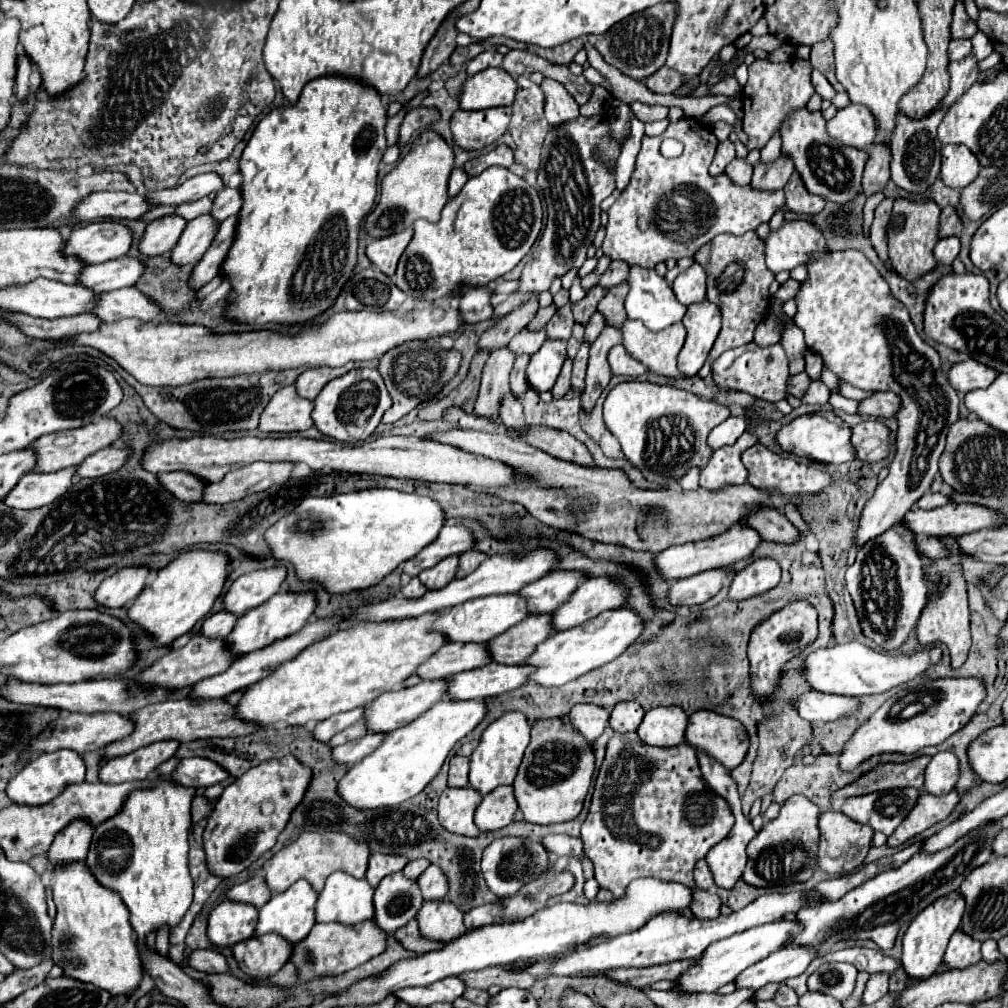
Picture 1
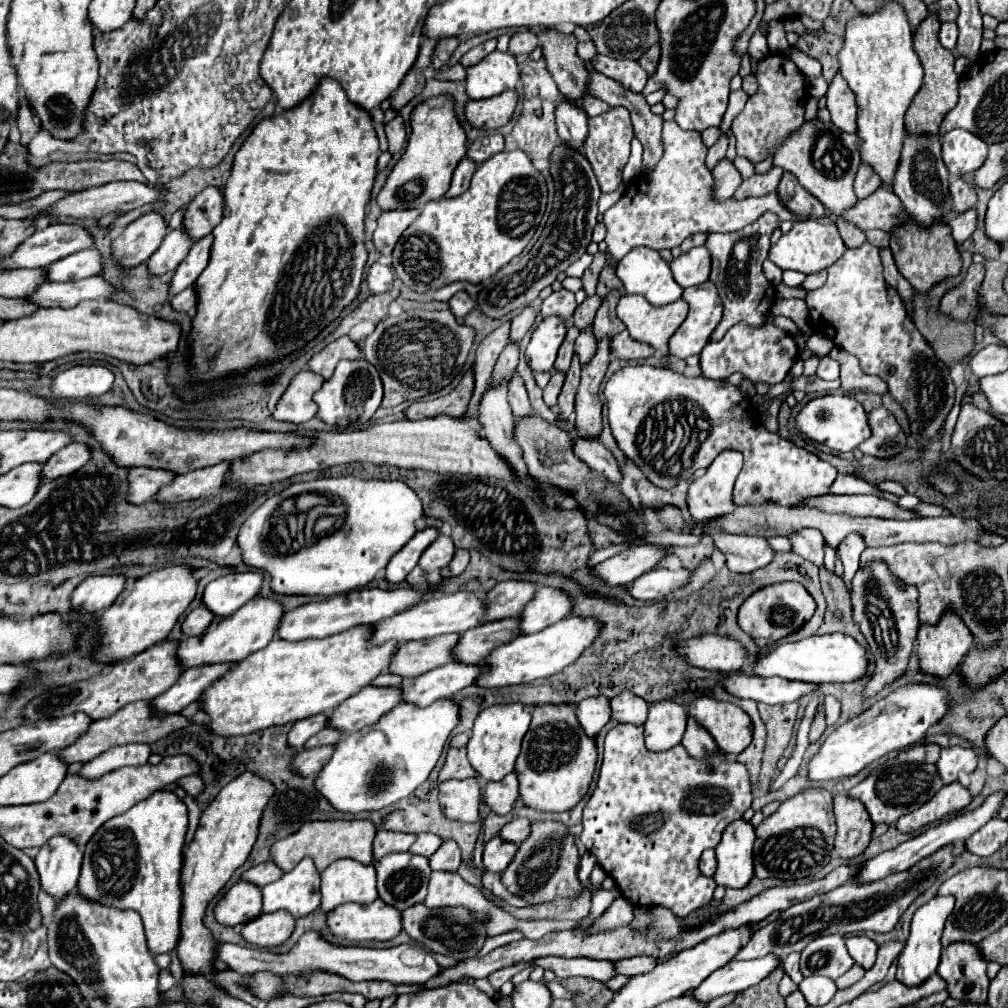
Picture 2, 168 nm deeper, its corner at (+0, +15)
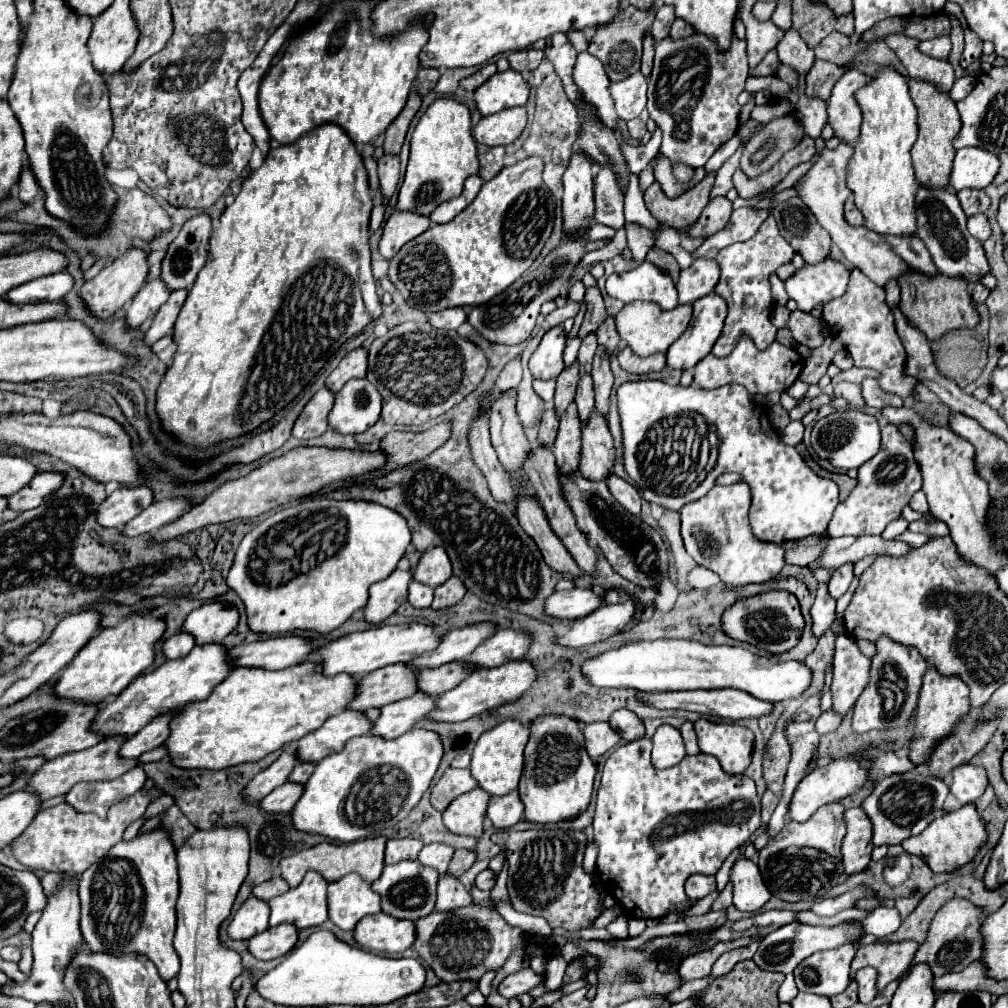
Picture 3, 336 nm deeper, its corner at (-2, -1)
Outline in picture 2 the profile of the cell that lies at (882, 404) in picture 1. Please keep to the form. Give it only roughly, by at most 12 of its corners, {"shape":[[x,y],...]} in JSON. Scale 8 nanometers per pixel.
{"shape":[[836,346],[830,356],[842,366],[844,392],[888,392],[878,376],[864,374],[858,360]]}

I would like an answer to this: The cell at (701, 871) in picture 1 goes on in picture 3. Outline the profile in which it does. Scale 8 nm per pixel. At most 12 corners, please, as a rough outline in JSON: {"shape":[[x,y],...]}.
{"shape":[[694,874],[686,880],[686,896],[700,900],[716,890],[714,876]]}

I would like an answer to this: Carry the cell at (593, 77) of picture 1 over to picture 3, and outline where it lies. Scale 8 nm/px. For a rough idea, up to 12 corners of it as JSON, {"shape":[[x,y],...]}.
{"shape":[[608,166],[596,174],[596,222],[624,226],[624,196]]}

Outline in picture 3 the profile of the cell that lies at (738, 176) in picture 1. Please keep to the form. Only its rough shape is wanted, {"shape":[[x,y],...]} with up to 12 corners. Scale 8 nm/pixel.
{"shape":[[714,198],[692,226],[692,236],[720,232],[732,214],[732,202]]}

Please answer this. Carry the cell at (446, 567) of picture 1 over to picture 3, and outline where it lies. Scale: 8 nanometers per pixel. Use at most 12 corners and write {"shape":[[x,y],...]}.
{"shape":[[440,546],[426,550],[414,580],[432,588],[452,576],[448,554]]}

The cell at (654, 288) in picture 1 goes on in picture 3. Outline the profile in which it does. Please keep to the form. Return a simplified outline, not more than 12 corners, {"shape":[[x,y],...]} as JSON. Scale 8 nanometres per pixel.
{"shape":[[650,262],[610,274],[606,292],[624,304],[678,304],[672,278]]}

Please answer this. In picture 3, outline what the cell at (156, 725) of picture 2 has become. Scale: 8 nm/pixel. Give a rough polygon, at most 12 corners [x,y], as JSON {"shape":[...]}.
{"shape":[[124,740],[44,762],[26,792],[48,800],[78,782],[114,780],[138,764]]}

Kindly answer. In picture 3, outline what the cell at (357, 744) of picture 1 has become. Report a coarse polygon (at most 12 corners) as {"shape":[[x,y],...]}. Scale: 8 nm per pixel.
{"shape":[[302,784],[274,788],[260,810],[264,814],[286,814],[302,796]]}

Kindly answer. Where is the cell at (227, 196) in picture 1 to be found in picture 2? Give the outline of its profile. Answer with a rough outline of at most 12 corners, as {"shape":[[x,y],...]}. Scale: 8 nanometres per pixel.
{"shape":[[208,186],[188,204],[184,226],[192,240],[220,222],[224,196]]}

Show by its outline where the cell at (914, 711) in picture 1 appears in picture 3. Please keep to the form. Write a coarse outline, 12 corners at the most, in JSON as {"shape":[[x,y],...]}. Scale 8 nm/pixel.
{"shape":[[852,754],[798,784],[786,822],[804,822],[866,782]]}

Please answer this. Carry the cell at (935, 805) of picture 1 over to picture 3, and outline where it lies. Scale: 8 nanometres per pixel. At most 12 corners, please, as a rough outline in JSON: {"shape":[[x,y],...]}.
{"shape":[[974,804],[938,816],[904,840],[932,872],[976,858],[988,834]]}

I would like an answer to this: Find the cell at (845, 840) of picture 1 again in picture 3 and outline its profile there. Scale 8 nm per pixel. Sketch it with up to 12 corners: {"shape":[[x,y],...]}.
{"shape":[[850,808],[842,862],[846,874],[862,872],[872,854],[872,824]]}

